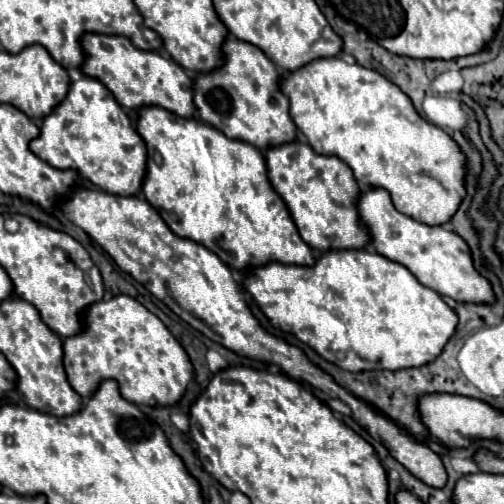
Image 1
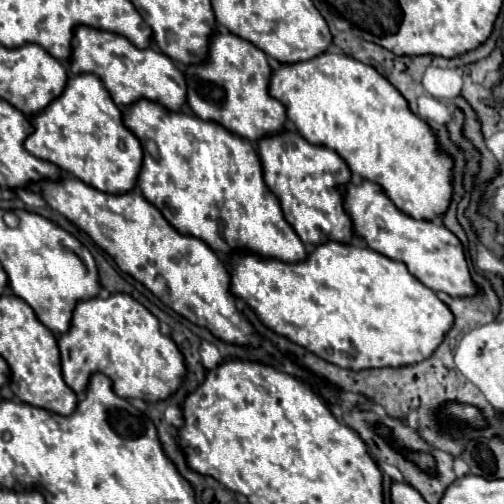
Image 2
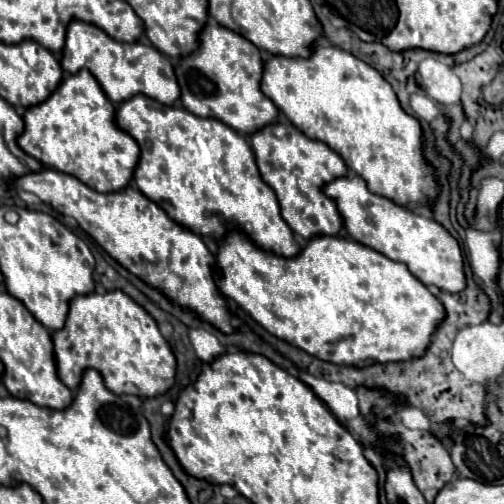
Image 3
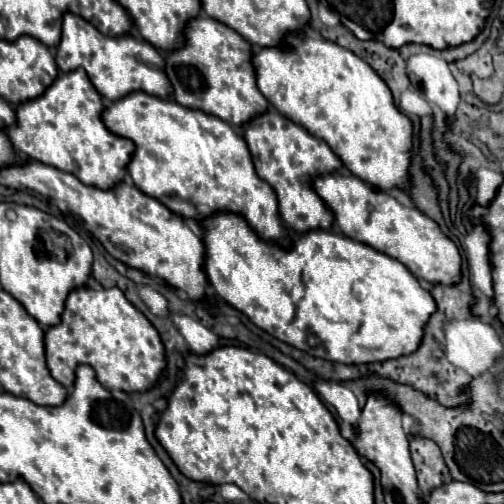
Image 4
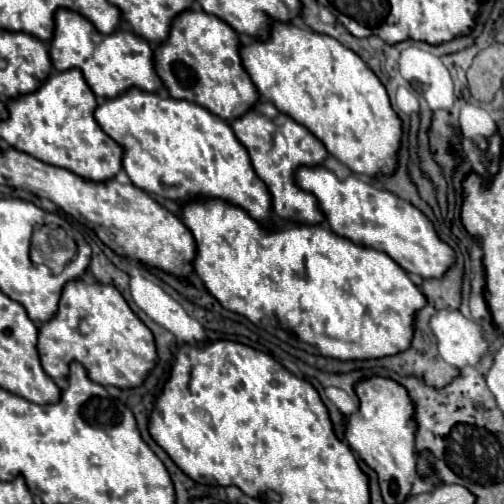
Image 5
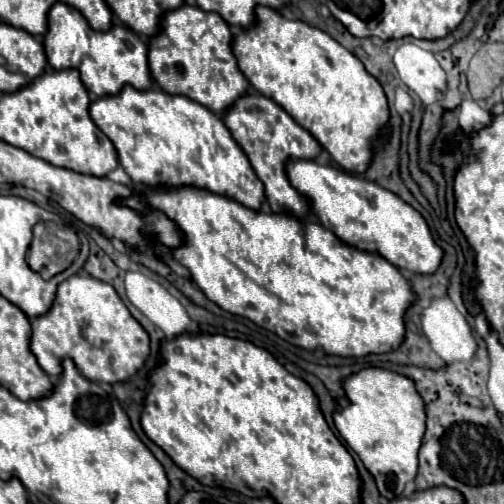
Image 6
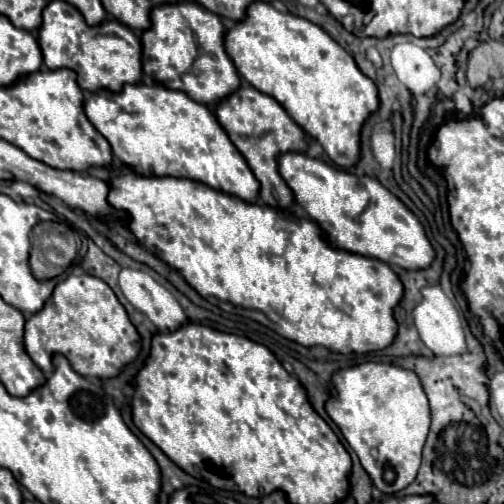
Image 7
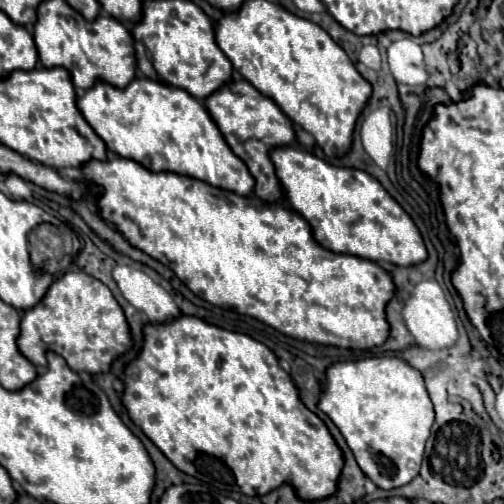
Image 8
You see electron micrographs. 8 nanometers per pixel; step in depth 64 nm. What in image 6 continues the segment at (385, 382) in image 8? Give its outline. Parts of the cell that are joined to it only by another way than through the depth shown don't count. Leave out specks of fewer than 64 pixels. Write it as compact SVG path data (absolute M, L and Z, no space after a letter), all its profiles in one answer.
M364 368L342 382L346 406L334 412L334 424L346 444L360 456L366 470L374 476L378 492L392 500L416 478L418 452L426 428L424 400L416 392L414 380L386 368Z

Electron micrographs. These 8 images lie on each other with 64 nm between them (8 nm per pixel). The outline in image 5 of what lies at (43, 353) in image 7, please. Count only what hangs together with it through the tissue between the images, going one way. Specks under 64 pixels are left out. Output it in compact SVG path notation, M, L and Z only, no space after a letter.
M86 278L70 280L66 282L60 302L58 302L58 312L48 320L38 326L38 354L42 368L46 370L48 376L56 380L64 380L68 374L68 364L72 360L80 362L88 378L102 384L102 386L116 386L116 388L132 388L142 384L146 374L152 370L154 360L156 360L156 346L154 346L154 336L152 332L144 326L144 322L130 310L122 294L108 284L92 282Z

